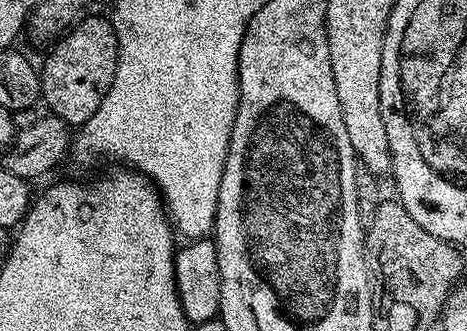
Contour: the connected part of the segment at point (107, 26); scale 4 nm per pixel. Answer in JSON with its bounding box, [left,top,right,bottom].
[40,16,118,126]

